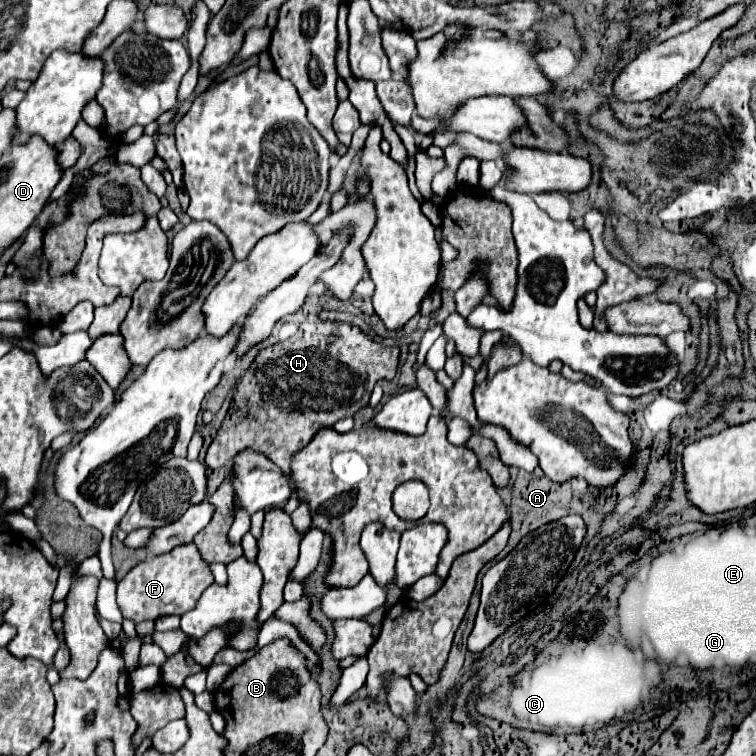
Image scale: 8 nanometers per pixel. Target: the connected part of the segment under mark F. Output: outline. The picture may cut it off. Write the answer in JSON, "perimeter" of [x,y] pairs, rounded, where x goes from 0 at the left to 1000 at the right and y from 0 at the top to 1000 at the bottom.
{"perimeter":[[[242,720],[229,725],[224,733],[194,738],[168,757],[155,772],[153,795],[163,816],[180,825],[189,820],[205,820],[218,812],[242,815],[261,802],[263,788],[279,770],[282,762],[276,746],[266,741],[258,720]]]}

